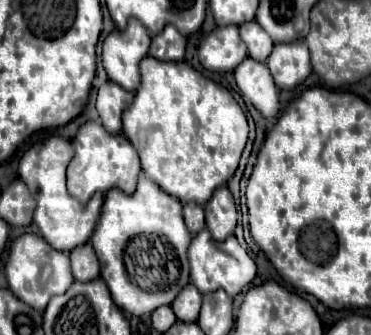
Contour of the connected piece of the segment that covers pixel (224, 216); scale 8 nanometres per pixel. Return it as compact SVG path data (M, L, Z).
M219 187L205 205L205 223L217 241L225 241L229 235L233 235L237 225L237 209L227 187Z

